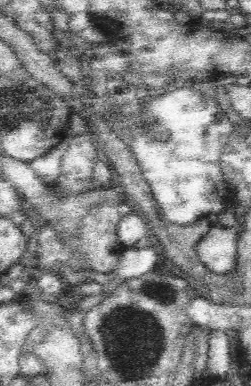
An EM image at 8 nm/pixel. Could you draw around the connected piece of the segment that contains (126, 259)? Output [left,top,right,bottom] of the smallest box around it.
[112,243,162,285]

